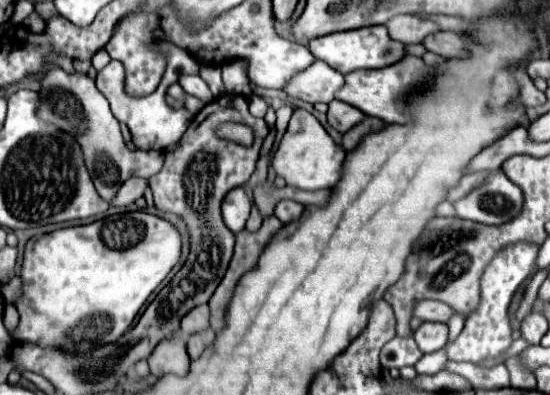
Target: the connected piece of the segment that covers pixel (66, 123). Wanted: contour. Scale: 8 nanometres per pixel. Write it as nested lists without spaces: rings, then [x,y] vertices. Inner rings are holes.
[[[60,67],[48,69],[42,77],[40,77],[40,107],[38,107],[38,117],[54,127],[58,127],[60,131],[70,133],[76,143],[80,145],[82,153],[84,153],[84,163],[90,171],[90,177],[98,189],[98,193],[110,201],[116,191],[120,189],[120,185],[130,179],[130,177],[152,177],[154,173],[158,173],[162,169],[164,163],[164,153],[162,151],[148,151],[148,155],[144,153],[134,153],[126,147],[122,131],[120,131],[120,123],[116,121],[116,117],[110,111],[110,105],[106,101],[106,97],[98,91],[96,81],[84,73],[66,73]]]

